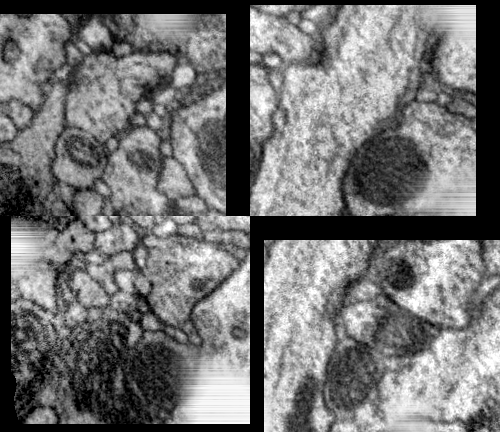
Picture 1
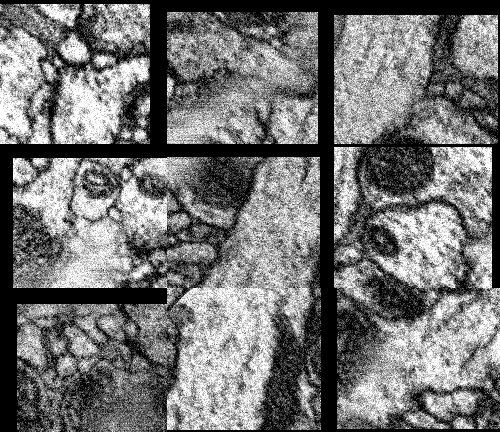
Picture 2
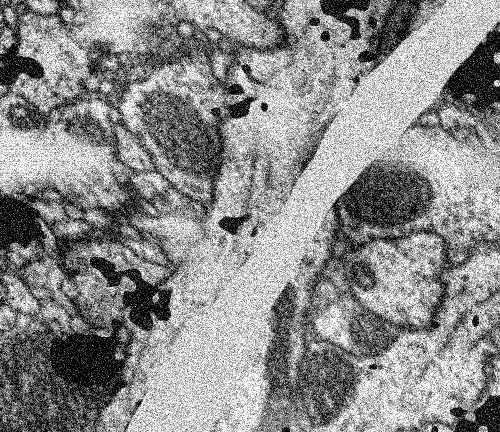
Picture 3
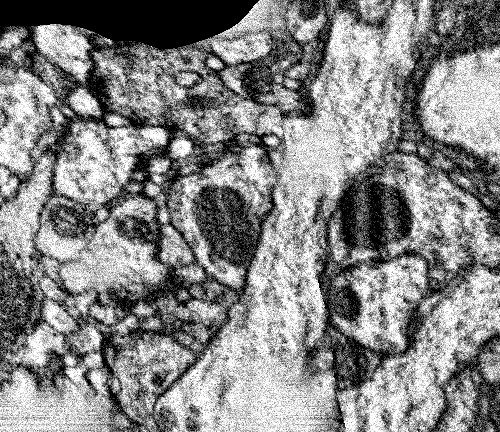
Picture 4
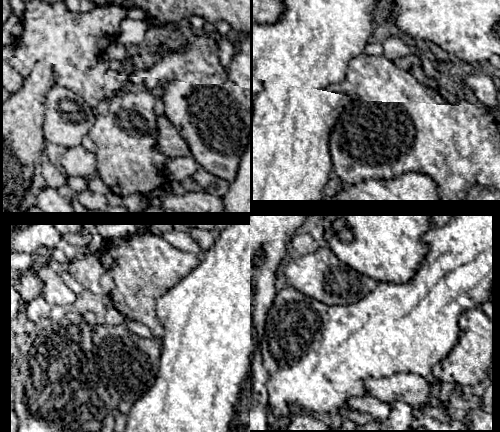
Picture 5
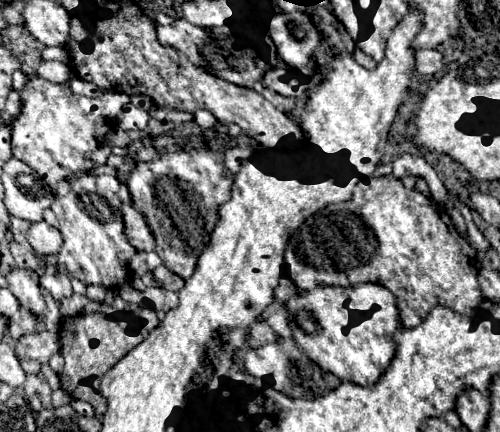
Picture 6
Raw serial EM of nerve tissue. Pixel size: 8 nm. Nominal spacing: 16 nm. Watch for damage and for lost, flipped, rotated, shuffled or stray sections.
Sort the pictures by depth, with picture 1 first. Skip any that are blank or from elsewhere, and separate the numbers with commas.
1, 4, 2, 5, 3, 6

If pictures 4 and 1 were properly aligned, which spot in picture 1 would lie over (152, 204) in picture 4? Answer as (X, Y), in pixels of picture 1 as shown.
(157, 136)

